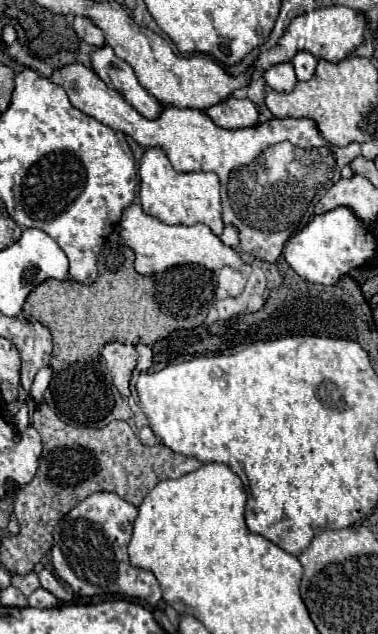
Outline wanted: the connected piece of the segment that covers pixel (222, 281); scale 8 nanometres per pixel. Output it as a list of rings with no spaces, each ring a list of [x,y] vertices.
[[[223,267],[219,273],[219,285],[223,289],[227,289],[227,293],[231,297],[237,297],[237,295],[241,295],[241,291],[245,287],[245,277],[231,267]]]

